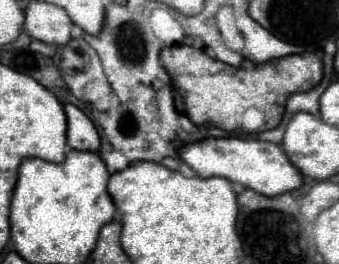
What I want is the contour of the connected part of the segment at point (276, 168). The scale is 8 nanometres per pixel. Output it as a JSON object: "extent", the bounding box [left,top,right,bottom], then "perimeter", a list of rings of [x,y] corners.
{"extent":[178,138,302,196],"perimeter":[[[204,138],[192,144],[184,144],[178,150],[178,156],[188,164],[200,178],[222,176],[230,182],[238,182],[244,188],[256,190],[264,196],[278,196],[292,192],[302,186],[302,174],[286,158],[284,150],[278,144],[262,140],[242,140],[242,138]]]}

